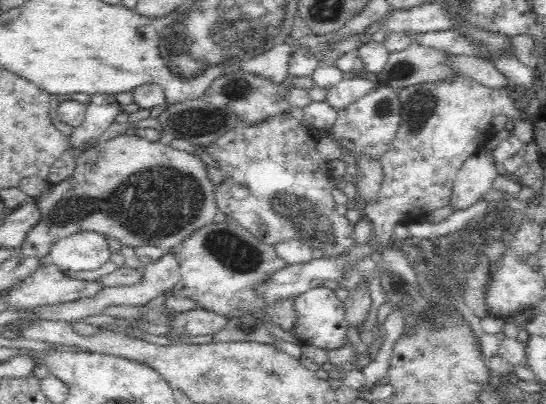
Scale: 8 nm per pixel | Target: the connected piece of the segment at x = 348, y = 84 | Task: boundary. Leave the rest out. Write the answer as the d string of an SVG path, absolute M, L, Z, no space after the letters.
M357 77L342 79L337 85L326 90L325 101L336 110L347 109L351 103L361 96L371 93L375 85L371 80Z

